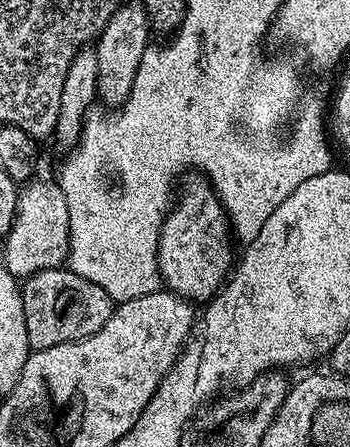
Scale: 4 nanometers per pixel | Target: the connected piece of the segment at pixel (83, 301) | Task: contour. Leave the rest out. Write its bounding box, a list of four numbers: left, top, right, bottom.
[21,268,116,350]

